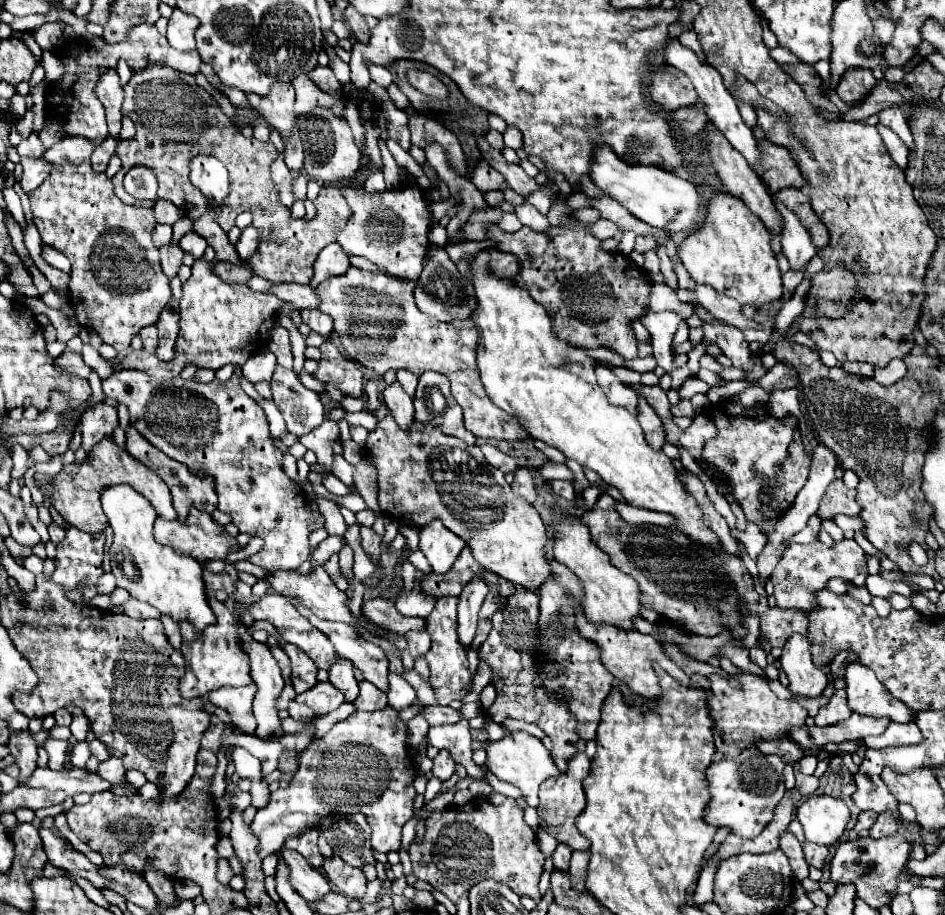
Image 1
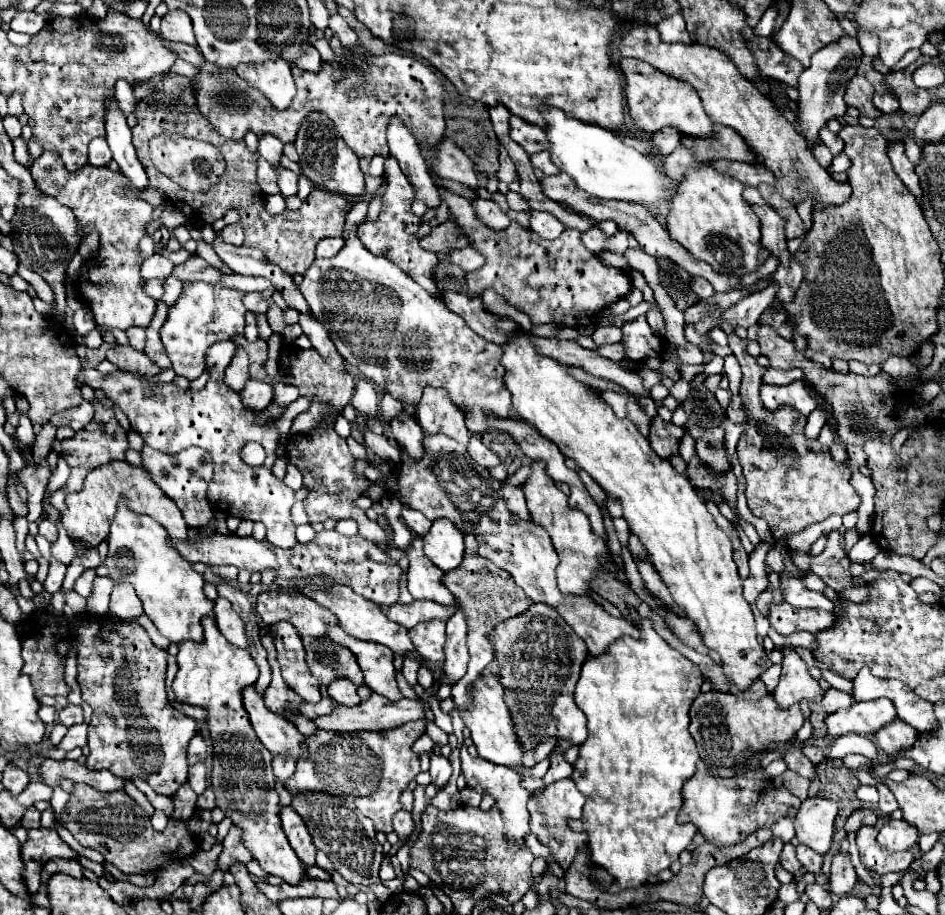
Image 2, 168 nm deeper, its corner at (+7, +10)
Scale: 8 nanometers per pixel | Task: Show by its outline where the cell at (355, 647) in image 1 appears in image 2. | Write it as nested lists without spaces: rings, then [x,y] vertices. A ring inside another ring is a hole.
[[[329,627],[329,637],[351,649],[357,657],[357,663],[365,675],[365,685],[369,685],[375,693],[399,701],[403,699],[397,681],[395,681],[395,667],[393,667],[393,651],[377,645],[377,643],[367,643],[367,641],[357,641],[355,637],[349,637],[341,627]]]

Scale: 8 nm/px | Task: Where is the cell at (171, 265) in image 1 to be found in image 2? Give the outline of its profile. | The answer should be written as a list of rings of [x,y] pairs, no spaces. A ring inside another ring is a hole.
[[[153,255],[147,261],[143,261],[141,265],[141,281],[149,281],[149,279],[167,279],[173,271],[173,263],[165,257],[165,255]]]

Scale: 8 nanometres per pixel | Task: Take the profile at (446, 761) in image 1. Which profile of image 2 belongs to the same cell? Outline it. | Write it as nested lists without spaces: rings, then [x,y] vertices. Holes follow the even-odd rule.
[[[433,753],[433,755],[431,755],[429,773],[431,773],[431,783],[433,783],[437,789],[443,789],[445,783],[449,781],[449,777],[451,777],[451,763],[449,763],[449,759],[445,759],[443,755]]]

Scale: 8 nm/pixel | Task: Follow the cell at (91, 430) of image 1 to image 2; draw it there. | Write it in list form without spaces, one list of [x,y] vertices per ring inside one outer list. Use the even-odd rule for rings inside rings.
[[[95,403],[95,419],[83,429],[83,431],[77,431],[75,437],[71,439],[63,439],[63,441],[53,441],[51,443],[51,451],[55,451],[59,457],[63,457],[71,469],[71,477],[67,479],[63,491],[65,495],[69,493],[79,493],[83,489],[83,481],[85,481],[85,475],[99,467],[99,465],[105,465],[109,461],[115,461],[115,459],[121,459],[125,461],[125,453],[129,449],[129,443],[127,443],[127,433],[125,429],[117,423],[115,415],[111,409],[105,409],[101,407],[99,403]]]

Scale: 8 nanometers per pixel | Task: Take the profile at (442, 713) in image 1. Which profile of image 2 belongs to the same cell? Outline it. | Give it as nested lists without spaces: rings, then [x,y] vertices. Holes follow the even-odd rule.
[[[373,693],[367,701],[355,705],[355,707],[341,707],[335,705],[333,713],[327,715],[329,719],[323,719],[323,725],[317,725],[319,729],[333,731],[333,733],[357,733],[357,731],[383,731],[383,729],[393,729],[397,725],[403,725],[407,721],[415,721],[425,717],[425,707],[429,707],[425,701],[411,701],[411,699],[401,699],[397,703],[391,703],[389,699]]]

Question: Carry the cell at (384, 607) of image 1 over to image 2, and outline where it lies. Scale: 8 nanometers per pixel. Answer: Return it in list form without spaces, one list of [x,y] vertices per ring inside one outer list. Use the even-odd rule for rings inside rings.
[[[413,601],[409,605],[391,605],[389,607],[389,613],[387,617],[407,629],[415,627],[417,623],[421,621],[431,621],[431,619],[441,619],[441,621],[447,621],[451,615],[453,615],[453,609],[457,607],[455,605],[449,605],[449,607],[443,607],[443,605],[437,605],[435,601]]]

